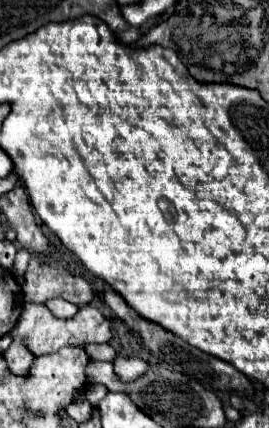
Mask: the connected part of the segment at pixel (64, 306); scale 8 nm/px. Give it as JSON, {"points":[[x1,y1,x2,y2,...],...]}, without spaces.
{"points":[[49,300,47,302,47,308,57,316,57,318,71,318,79,308,73,306,71,302,65,302,65,300]]}

